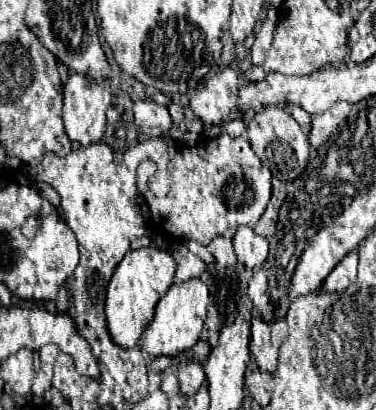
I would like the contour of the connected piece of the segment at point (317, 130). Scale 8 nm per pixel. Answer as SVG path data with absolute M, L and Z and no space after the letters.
M337 102L327 112L311 118L311 132L309 132L309 144L311 144L311 156L313 152L329 138L329 134L349 116L351 104Z

